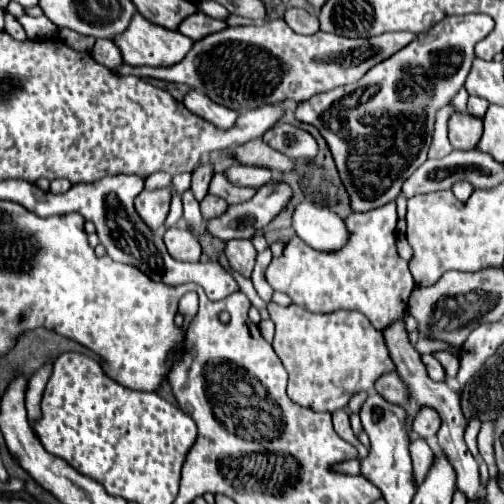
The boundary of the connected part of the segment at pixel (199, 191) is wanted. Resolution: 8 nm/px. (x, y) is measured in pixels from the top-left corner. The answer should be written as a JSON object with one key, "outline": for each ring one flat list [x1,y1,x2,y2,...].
{"outline":[[207,162,207,164,201,164,195,172,193,172,193,180,191,180,191,192,195,196,195,200,203,200,205,194,207,194,207,188,209,188,209,182,211,182,211,176,213,176,213,166]]}

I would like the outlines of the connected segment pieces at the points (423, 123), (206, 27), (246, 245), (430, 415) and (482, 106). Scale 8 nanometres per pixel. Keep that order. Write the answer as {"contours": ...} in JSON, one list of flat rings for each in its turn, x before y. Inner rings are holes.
{"contours":[[[485,14,445,18,437,28,433,28,433,34,431,30,419,34,407,48,399,50,395,56,389,56,387,60,383,60,383,64,371,68,371,72,367,72,357,82,333,88,331,92,321,92,319,96,301,102,295,108,295,120,315,126,325,138,329,152,337,164,339,178,347,188,353,212,375,210,381,204,395,200,401,192,403,182,427,160,435,114,439,108,447,106,449,100,465,84,465,78,471,70,471,62,475,60,473,46,483,40,493,30,493,26,493,20],[335,112,341,116,343,124,335,124]],[[197,12,197,14,191,14,187,16,187,20,183,20,183,24,179,24,179,32,191,40,201,40,203,36,207,34,213,34,213,32,219,32,227,28,227,24,223,20,215,20,215,18,209,18,205,16,203,12]],[[231,240,231,242,227,242,227,248,225,248,225,256,227,256,229,264,233,262,231,264,233,270,243,274,245,278,249,278,253,272,255,254,257,254,257,250,251,246,251,240]],[[423,408,423,410,419,412,419,416,415,418,411,430,413,430,417,436,421,436,421,438,429,438,429,436,435,436,435,434,437,434,439,426,441,426,439,414,437,414,435,410,431,410,431,408]],[[469,96,469,100,467,100,467,112,469,112,469,114,481,118,481,116,485,116,487,108,489,108,489,102,487,102,487,100,477,98,477,96]]]}

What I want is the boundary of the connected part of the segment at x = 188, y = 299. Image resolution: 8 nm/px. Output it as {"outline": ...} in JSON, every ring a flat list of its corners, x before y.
{"outline":[[185,294,179,301,178,310,184,316,184,322,181,328,186,332,190,322,198,312,199,298,197,294]]}

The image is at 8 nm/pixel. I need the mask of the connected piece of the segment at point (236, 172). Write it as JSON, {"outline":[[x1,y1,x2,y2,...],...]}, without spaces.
{"outline":[[235,164,227,170,227,176,237,186,261,188,263,184,269,184,273,180,273,170,263,168,263,166,239,166,239,164]]}

